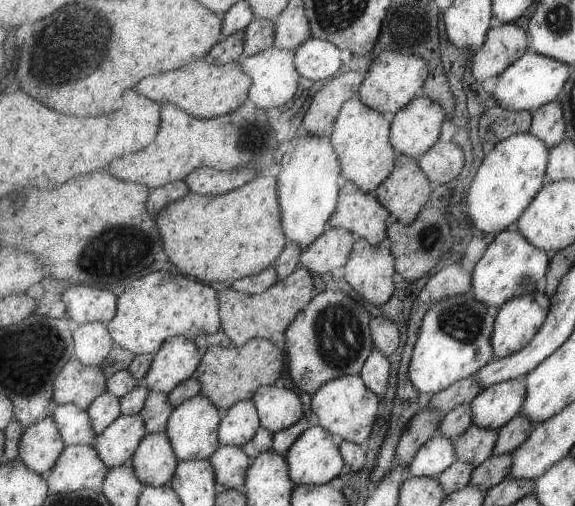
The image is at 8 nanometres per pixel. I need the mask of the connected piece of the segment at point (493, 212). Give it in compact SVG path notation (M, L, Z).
M526 132L511 135L484 157L467 195L468 215L480 232L497 235L516 225L547 184L549 151L550 147L544 140Z

